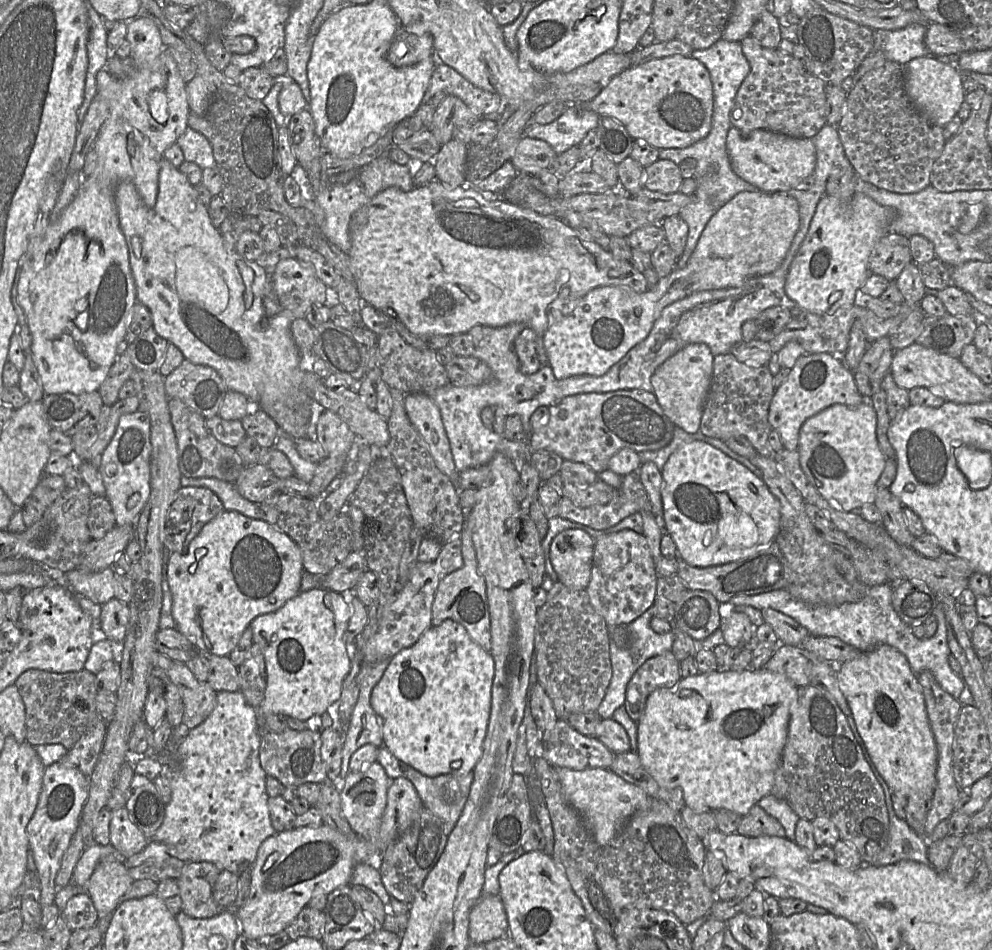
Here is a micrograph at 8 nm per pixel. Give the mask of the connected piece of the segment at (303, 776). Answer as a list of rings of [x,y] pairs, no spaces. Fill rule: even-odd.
[[[290,728],[282,733],[262,732],[259,746],[261,767],[284,787],[297,787],[306,782],[322,783],[327,780],[327,773],[321,756],[321,745],[320,732],[308,728],[303,731]]]

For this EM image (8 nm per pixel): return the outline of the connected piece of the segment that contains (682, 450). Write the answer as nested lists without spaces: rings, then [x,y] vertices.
[[[694,440],[677,448],[660,471],[665,532],[675,542],[677,555],[694,567],[722,565],[745,558],[775,540],[780,523],[780,502],[764,481],[741,463],[710,444]]]

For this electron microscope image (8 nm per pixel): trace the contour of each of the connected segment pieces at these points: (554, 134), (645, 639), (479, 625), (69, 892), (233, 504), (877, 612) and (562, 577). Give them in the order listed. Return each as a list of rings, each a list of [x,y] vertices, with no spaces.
[[[569,105],[566,111],[548,124],[529,123],[524,136],[544,140],[557,155],[580,145],[587,133],[598,128],[600,116],[579,105]]]
[[[653,605],[646,610],[641,616],[628,624],[626,627],[630,634],[630,645],[627,648],[619,648],[610,640],[610,661],[612,667],[612,677],[605,696],[600,703],[596,712],[602,719],[611,719],[614,711],[623,706],[626,697],[627,685],[642,666],[642,664],[654,656],[672,650],[674,635],[672,631],[667,633],[656,633],[650,627],[650,620],[653,617]]]
[[[466,521],[460,534],[462,541],[463,566],[446,575],[440,582],[432,605],[432,625],[438,626],[446,619],[463,625],[470,637],[485,651],[491,651],[491,619],[485,578],[479,573],[472,533]]]
[[[111,844],[93,845],[85,849],[77,862],[69,885],[59,888],[55,896],[55,904],[63,911],[67,902],[75,895],[87,892],[87,883],[97,865],[108,857],[115,857],[123,862],[125,858]]]
[[[182,476],[180,484],[181,487],[210,489],[220,499],[226,511],[236,511],[251,519],[263,520],[264,518],[259,504],[242,497],[235,483],[229,483],[215,478],[187,478]]]
[[[892,584],[872,586],[868,595],[859,602],[845,603],[839,606],[809,605],[793,597],[786,589],[776,589],[756,595],[740,595],[731,598],[728,602],[733,605],[749,605],[759,610],[772,608],[784,613],[805,627],[813,636],[836,637],[846,644],[856,647],[861,652],[871,651],[874,648],[887,644],[899,650],[908,660],[916,676],[929,670],[941,687],[955,699],[960,699],[963,691],[969,687],[964,679],[958,676],[950,667],[949,656],[951,650],[947,641],[947,627],[942,604],[938,603],[933,614],[937,618],[938,627],[934,636],[917,638],[909,624],[905,623],[892,606]]]
[[[580,529],[563,530],[553,538],[550,561],[558,581],[573,590],[587,588],[591,576],[594,543],[595,540]]]

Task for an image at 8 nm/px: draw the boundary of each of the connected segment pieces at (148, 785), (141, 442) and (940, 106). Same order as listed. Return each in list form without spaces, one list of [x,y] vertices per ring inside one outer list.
[[[135,774],[129,786],[129,797],[125,807],[131,821],[151,839],[165,816],[165,804],[153,781]]]
[[[136,411],[120,417],[99,467],[116,526],[135,525],[151,494],[151,428],[148,416]]]
[[[917,57],[909,61],[904,66],[904,83],[912,103],[931,123],[942,128],[958,114],[966,97],[958,67],[933,57]]]

